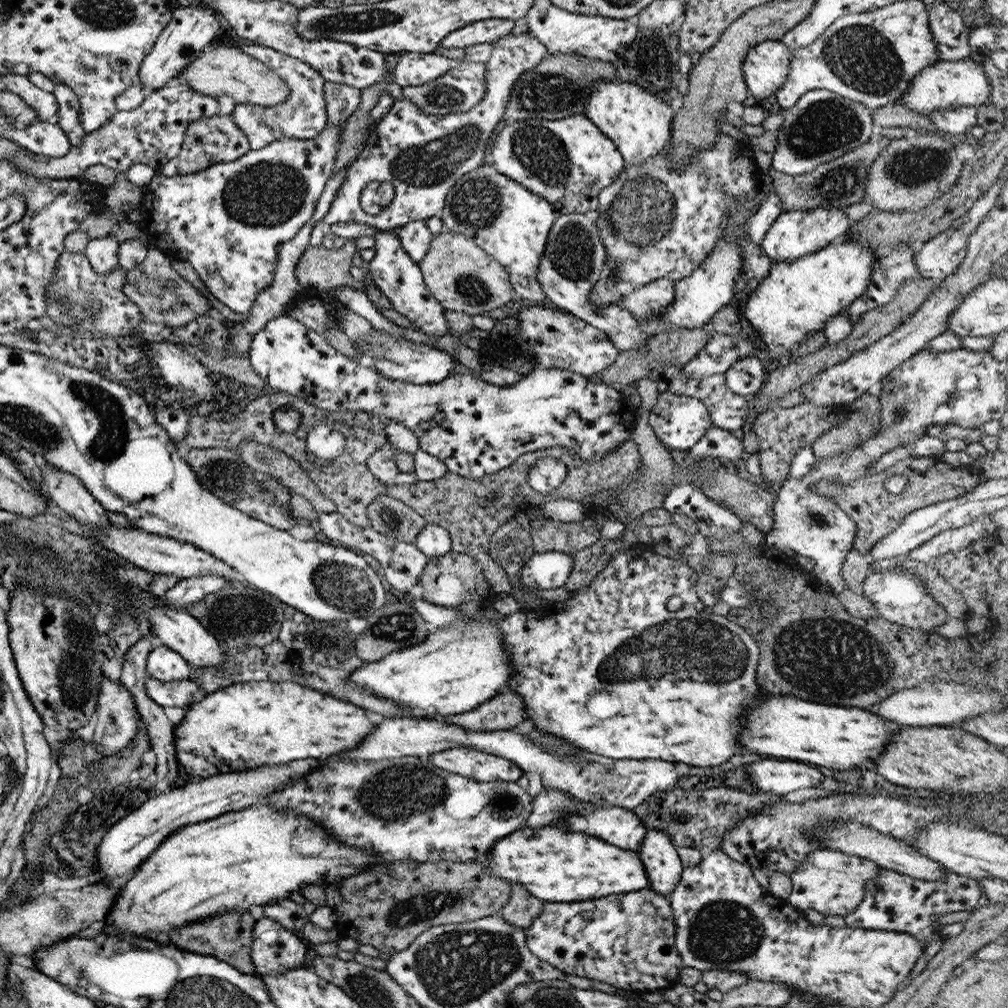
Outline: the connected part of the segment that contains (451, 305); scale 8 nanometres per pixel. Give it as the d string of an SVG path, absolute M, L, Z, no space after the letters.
M445 230L436 235L431 241L430 250L417 265L422 271L429 293L446 311L466 313L473 317L500 309L515 297L506 269L478 244L462 234Z

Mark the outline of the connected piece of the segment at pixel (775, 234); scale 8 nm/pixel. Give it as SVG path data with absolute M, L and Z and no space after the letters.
M818 208L809 211L790 210L777 216L764 236L761 248L774 262L796 260L802 256L820 251L832 242L843 238L849 230L849 220L840 208Z

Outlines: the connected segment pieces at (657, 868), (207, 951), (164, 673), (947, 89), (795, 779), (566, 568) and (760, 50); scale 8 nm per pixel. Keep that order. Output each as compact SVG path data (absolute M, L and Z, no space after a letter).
M648 830L645 834L638 854L644 863L646 874L649 878L648 888L658 894L669 896L680 882L684 868L677 849L672 839L663 830Z
M225 910L223 914L209 916L204 920L189 922L184 926L177 926L171 932L168 932L171 944L180 950L194 952L206 956L214 956L240 972L255 974L250 956L251 944L254 942L252 933L256 924L256 919L250 915L247 910Z
M157 644L146 660L148 676L162 682L184 682L190 679L192 666L170 648Z
M972 59L944 60L923 68L912 80L899 103L920 115L931 114L941 108L980 106L990 101L991 86L984 70Z
M764 759L746 766L750 782L762 792L784 796L803 788L817 788L824 781L823 769L801 761Z
M546 551L535 553L520 570L519 577L526 588L548 590L565 586L573 567L573 556L568 552Z
M781 39L758 43L742 63L743 77L752 96L761 100L775 94L789 71L791 49Z

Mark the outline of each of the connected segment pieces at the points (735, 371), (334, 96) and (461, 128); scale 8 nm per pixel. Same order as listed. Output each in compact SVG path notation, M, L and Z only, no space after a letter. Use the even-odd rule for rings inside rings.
M742 357L724 372L726 384L740 396L758 394L764 382L765 370L758 357Z
M325 81L323 97L327 110L327 126L345 122L360 106L360 96L362 91L359 88Z
M526 32L500 36L492 44L490 58L485 62L487 79L483 99L474 108L468 112L429 115L411 100L400 99L372 126L362 152L348 168L344 184L324 215L325 226L356 222L380 231L397 231L410 222L426 221L442 212L446 196L456 182L484 164L486 144L492 130L503 120L514 80L546 57L556 55ZM373 181L392 183L396 191L392 203L376 215L367 214L360 207L360 194Z

